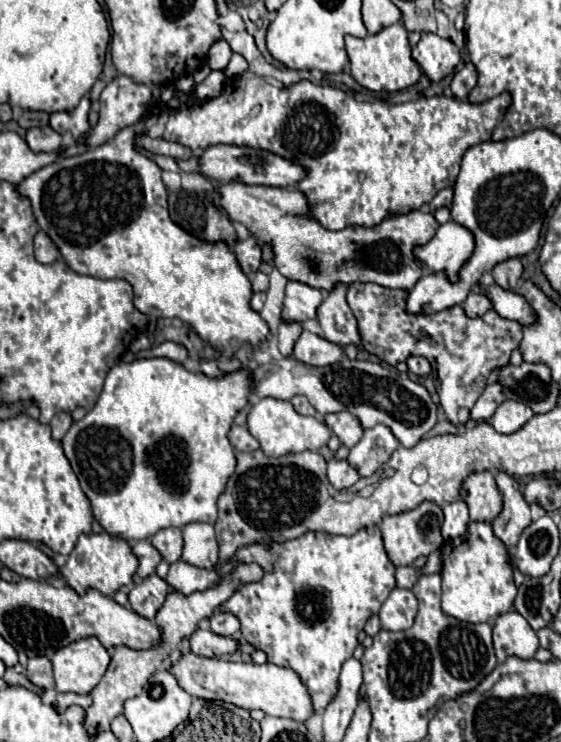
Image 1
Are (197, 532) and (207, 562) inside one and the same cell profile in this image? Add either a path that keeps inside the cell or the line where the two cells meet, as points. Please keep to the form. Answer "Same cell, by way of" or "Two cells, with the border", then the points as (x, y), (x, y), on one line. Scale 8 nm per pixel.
Same cell, by way of (206, 562)

